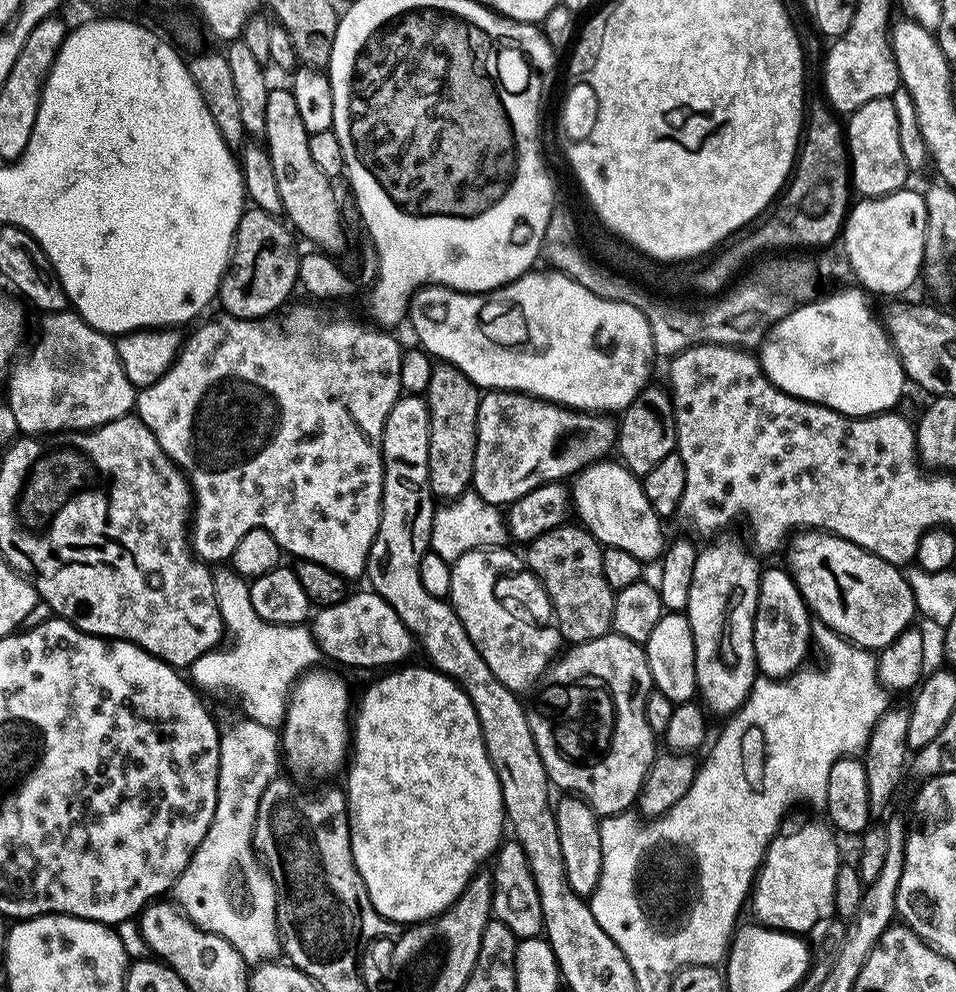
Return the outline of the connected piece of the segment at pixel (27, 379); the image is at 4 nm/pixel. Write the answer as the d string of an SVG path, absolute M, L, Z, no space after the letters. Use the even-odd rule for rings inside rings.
M72 310L53 312L43 319L40 345L25 364L11 365L6 380L6 406L14 414L17 429L36 438L41 434L91 430L129 415L136 406L137 389L124 373L113 337L90 327ZM56 360L60 360L56 376L44 380L51 374Z

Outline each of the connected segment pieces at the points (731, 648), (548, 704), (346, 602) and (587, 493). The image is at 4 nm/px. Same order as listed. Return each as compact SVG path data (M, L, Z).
M724 552L721 556L697 555L692 572L692 585L686 615L692 627L696 646L696 682L699 699L704 699L716 712L735 713L743 708L752 685L758 679L756 651L752 641L752 622L756 618L756 603L760 593L762 564L748 552Z
M609 634L602 638L594 638L590 642L579 645L580 665L577 666L576 672L580 677L577 678L576 684L552 684L540 696L540 716L534 710L528 712L528 721L530 730L534 734L534 742L538 746L538 754L548 771L548 779L553 785L556 784L568 794L575 794L583 798L589 806L596 811L597 817L603 818L608 816L619 816L627 813L628 807L635 805L640 799L640 792L644 789L644 780L648 777L648 772L652 769L658 755L656 749L657 733L652 731L652 724L648 720L648 698L654 691L652 682L652 671L648 661L648 653L645 645L634 642L630 638L619 634Z
M371 590L353 591L342 602L338 602L338 606L319 609L311 617L310 631L327 659L329 656L348 668L387 669L389 666L400 666L414 649L411 630L404 625L402 618L398 618L396 611Z
M593 462L575 477L576 485L571 485L570 488L574 512L580 515L579 523L601 545L626 550L626 554L634 554L634 558L641 562L659 561L666 551L661 517L650 506L643 483L623 463L615 463Z

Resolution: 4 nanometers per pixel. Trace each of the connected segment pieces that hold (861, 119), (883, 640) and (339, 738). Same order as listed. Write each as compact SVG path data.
M875 100L866 102L857 112L851 113L846 120L846 143L850 157L850 184L861 197L881 197L903 189L909 182L910 169L906 158L902 158L902 142L898 142L898 114L894 114L894 102Z
M816 534L809 548L800 548L792 556L790 575L796 581L796 589L804 597L804 603L814 613L815 619L825 628L832 629L837 636L865 650L883 650L893 644L898 637L908 631L913 623L912 615L917 615L918 605L912 597L912 588L908 584L905 573L897 565L878 558L874 553L867 552L831 534Z
M309 670L296 681L282 729L282 756L296 776L324 780L343 769L350 752L348 684L336 672Z

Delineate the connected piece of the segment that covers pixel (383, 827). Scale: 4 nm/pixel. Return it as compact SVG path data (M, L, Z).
M404 666L399 670L389 671L384 674L389 674L389 676L382 677L377 684L370 685L364 692L364 702L360 706L360 714L357 718L355 715L354 718L354 747L351 749L350 763L346 768L346 773L348 772L346 811L348 813L348 829L352 831L354 862L358 866L358 874L362 874L362 882L366 886L368 897L377 915L385 921L393 920L396 924L404 924L402 926L415 926L443 916L467 891L469 884L479 873L476 871L479 870L480 864L486 863L488 859L489 863L497 855L506 836L506 813L500 779L488 757L480 723L470 698L456 681L437 672L435 668L431 666L408 667Z

